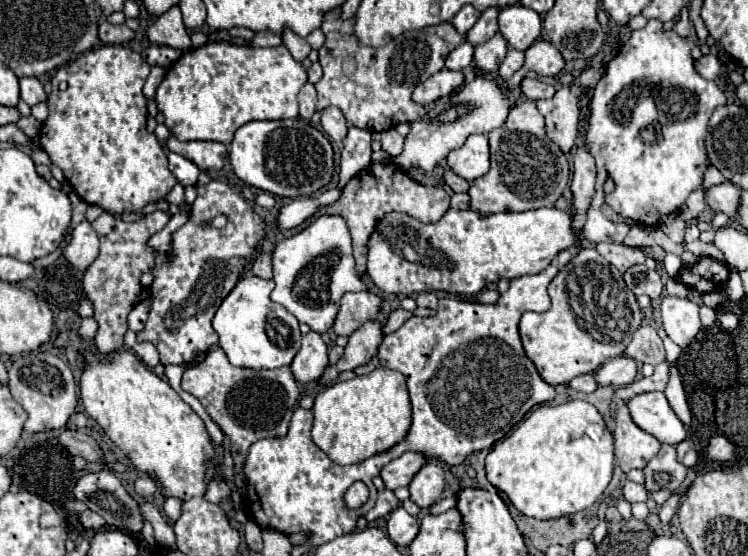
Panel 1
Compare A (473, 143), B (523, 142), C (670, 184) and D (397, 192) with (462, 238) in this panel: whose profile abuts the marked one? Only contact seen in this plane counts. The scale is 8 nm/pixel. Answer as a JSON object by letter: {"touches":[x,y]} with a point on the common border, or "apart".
{"A":"apart","B":{"touches":[509,211]},"C":{"touches":[583,236]},"D":{"touches":[402,213]}}

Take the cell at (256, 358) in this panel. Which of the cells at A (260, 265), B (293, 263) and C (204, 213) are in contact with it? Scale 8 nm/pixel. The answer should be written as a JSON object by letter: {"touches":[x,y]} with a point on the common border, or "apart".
{"A":{"touches":[260,277]},"B":{"touches":[281,304]},"C":{"touches":[219,306]}}

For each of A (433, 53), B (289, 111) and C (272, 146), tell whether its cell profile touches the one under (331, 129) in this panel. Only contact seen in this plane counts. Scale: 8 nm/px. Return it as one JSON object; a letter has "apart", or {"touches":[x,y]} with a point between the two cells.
{"A":{"touches":[339,110]},"B":"apart","C":{"touches":[326,136]}}

